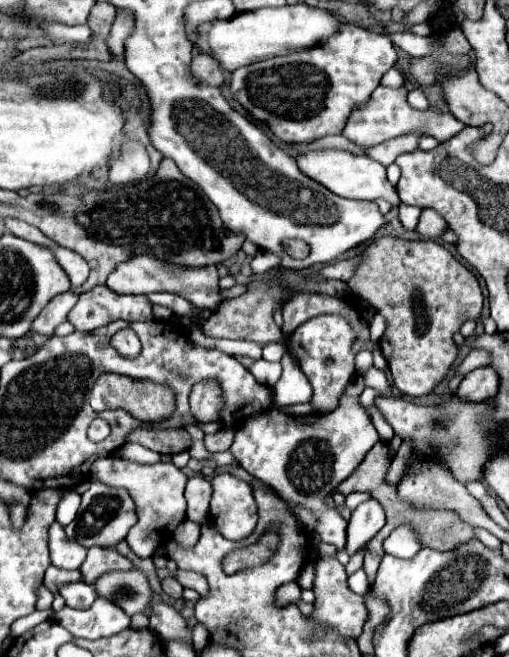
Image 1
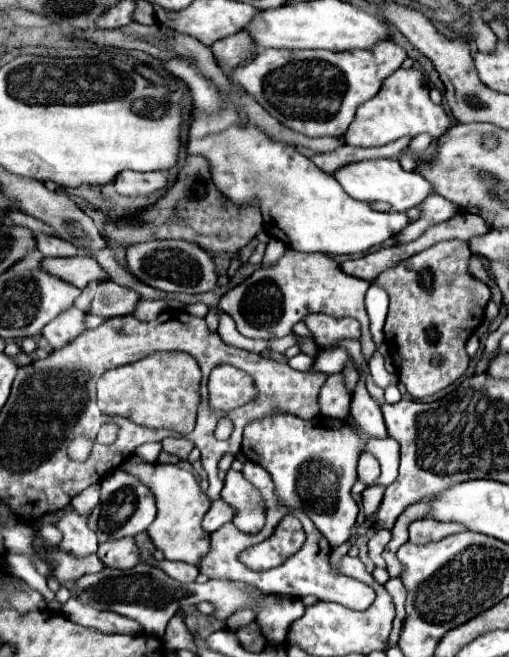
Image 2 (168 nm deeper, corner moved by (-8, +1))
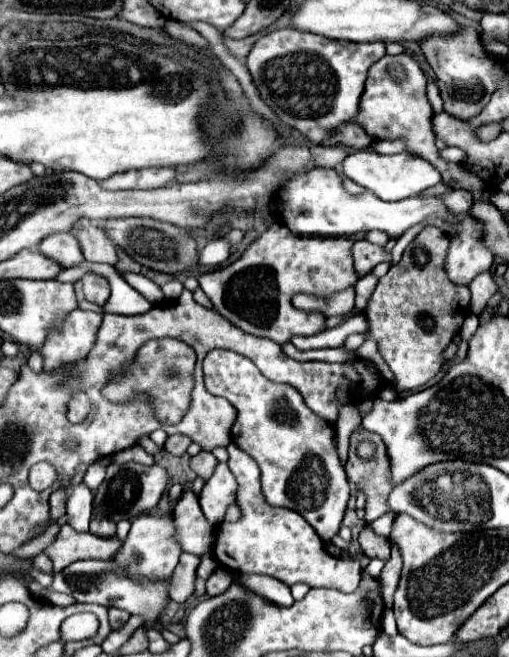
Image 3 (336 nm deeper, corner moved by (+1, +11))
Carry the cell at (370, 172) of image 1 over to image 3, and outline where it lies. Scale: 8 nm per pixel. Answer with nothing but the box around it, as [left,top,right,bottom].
[343,150,441,200]

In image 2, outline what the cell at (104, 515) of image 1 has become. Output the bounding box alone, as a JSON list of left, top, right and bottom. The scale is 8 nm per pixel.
[94,470,156,542]

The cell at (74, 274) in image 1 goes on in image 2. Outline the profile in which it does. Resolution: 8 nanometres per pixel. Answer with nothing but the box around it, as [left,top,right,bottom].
[42,256,104,288]

